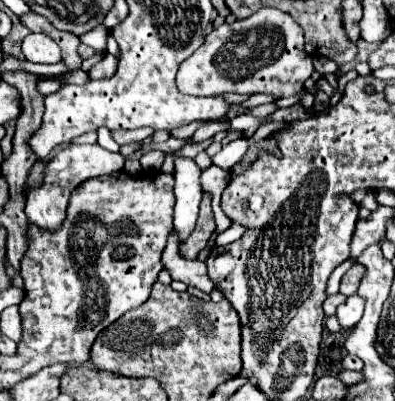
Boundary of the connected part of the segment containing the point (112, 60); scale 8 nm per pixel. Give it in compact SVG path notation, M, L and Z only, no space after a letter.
M106 53L92 69L90 69L90 79L108 79L116 73L116 63L118 59L110 53Z

